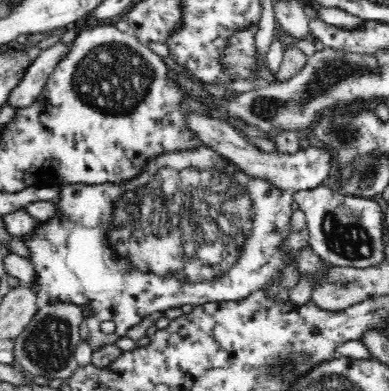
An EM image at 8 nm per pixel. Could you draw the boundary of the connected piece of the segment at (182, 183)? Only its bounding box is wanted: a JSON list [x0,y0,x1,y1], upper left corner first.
[24,144,331,351]

